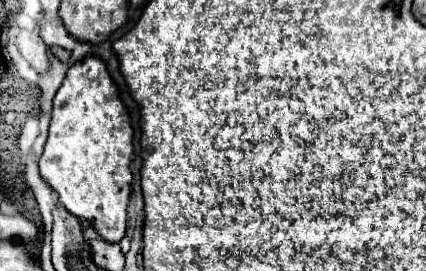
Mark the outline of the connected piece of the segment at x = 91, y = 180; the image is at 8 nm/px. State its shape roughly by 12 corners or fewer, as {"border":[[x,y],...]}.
{"border":[[105,64],[53,98],[41,178],[105,242],[125,236],[133,128]]}

